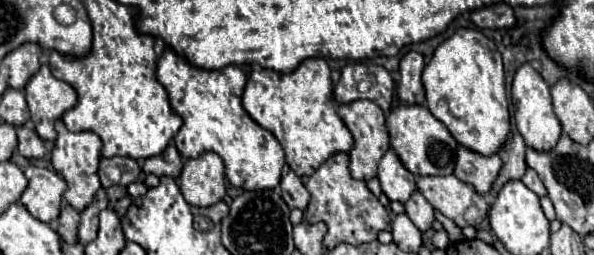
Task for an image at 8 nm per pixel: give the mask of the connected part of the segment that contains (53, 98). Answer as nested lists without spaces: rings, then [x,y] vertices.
[[[42,66],[26,84],[26,102],[30,120],[42,140],[56,140],[54,122],[76,104],[76,90],[54,78],[48,66]]]

